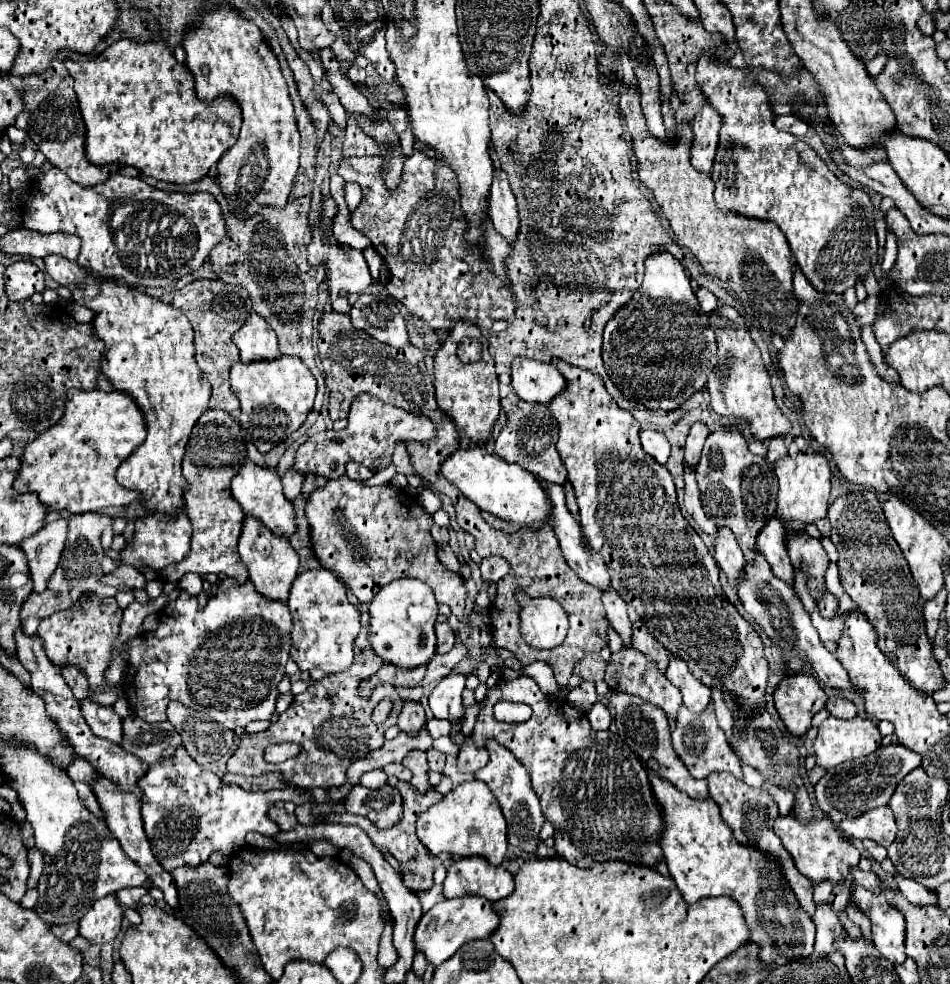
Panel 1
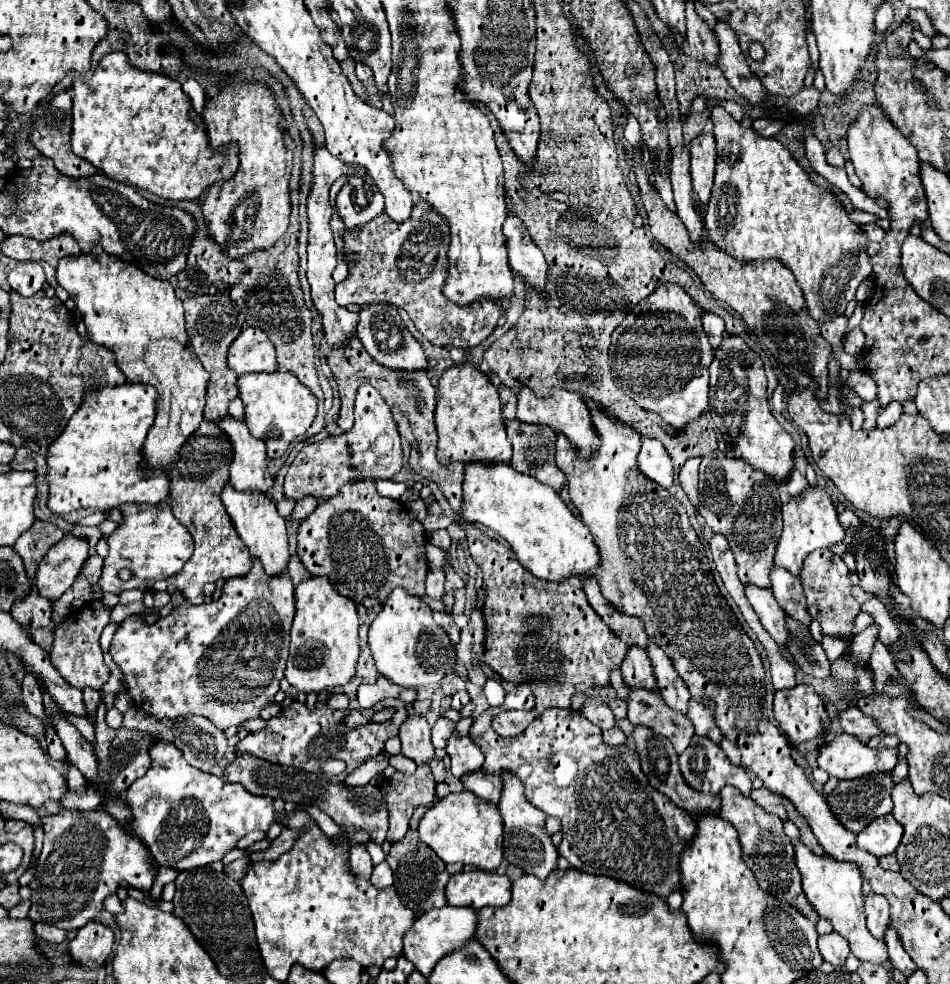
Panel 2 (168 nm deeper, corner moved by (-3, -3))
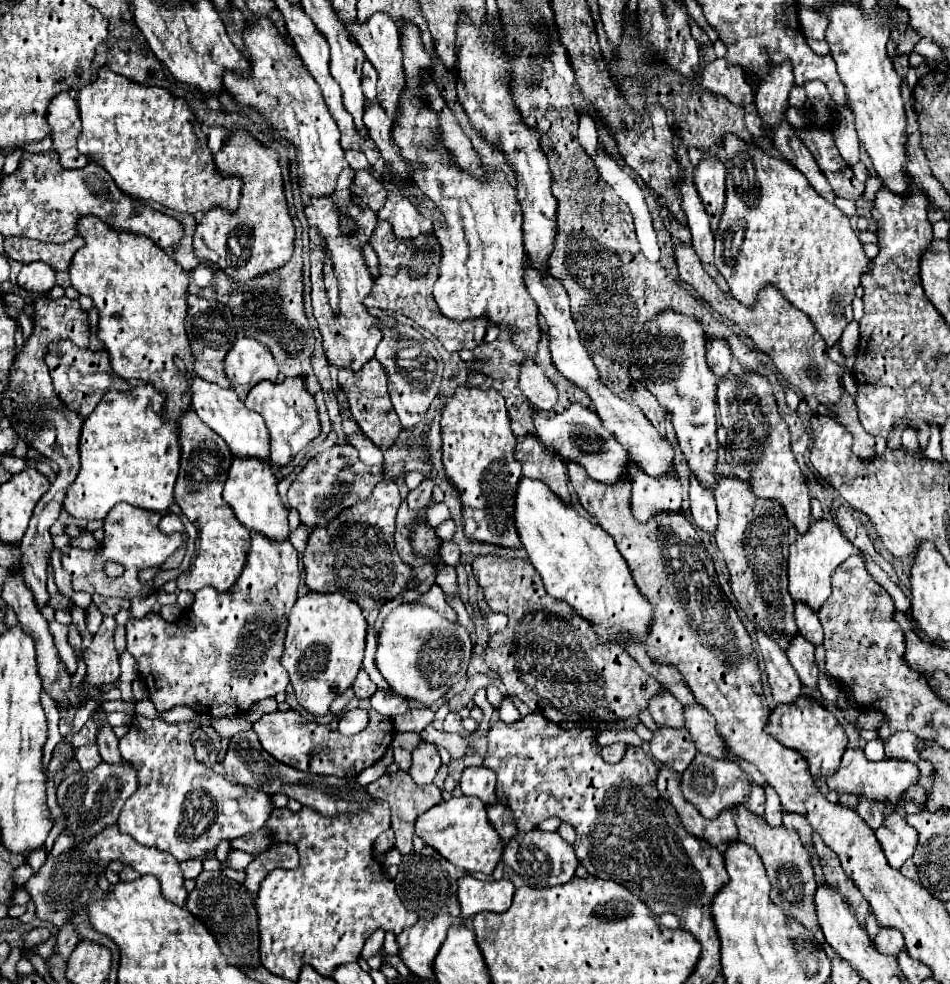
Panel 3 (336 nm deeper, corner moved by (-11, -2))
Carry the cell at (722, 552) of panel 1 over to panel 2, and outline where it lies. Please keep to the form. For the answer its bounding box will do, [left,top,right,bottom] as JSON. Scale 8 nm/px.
[745,586,791,648]

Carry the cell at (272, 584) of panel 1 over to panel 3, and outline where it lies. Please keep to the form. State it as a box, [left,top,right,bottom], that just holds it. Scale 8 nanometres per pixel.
[223,459,289,543]

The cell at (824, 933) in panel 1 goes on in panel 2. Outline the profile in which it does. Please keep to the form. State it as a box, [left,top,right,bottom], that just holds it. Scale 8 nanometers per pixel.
[819,932,849,968]

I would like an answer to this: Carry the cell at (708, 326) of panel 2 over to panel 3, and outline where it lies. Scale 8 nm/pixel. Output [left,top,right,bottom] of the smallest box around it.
[707,337,731,377]

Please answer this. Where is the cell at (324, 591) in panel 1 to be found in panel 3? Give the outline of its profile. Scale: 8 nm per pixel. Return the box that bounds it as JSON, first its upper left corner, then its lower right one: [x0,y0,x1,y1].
[281,593,367,715]

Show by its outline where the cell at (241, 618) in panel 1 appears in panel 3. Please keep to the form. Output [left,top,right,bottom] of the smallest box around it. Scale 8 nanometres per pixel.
[127,533,297,719]

